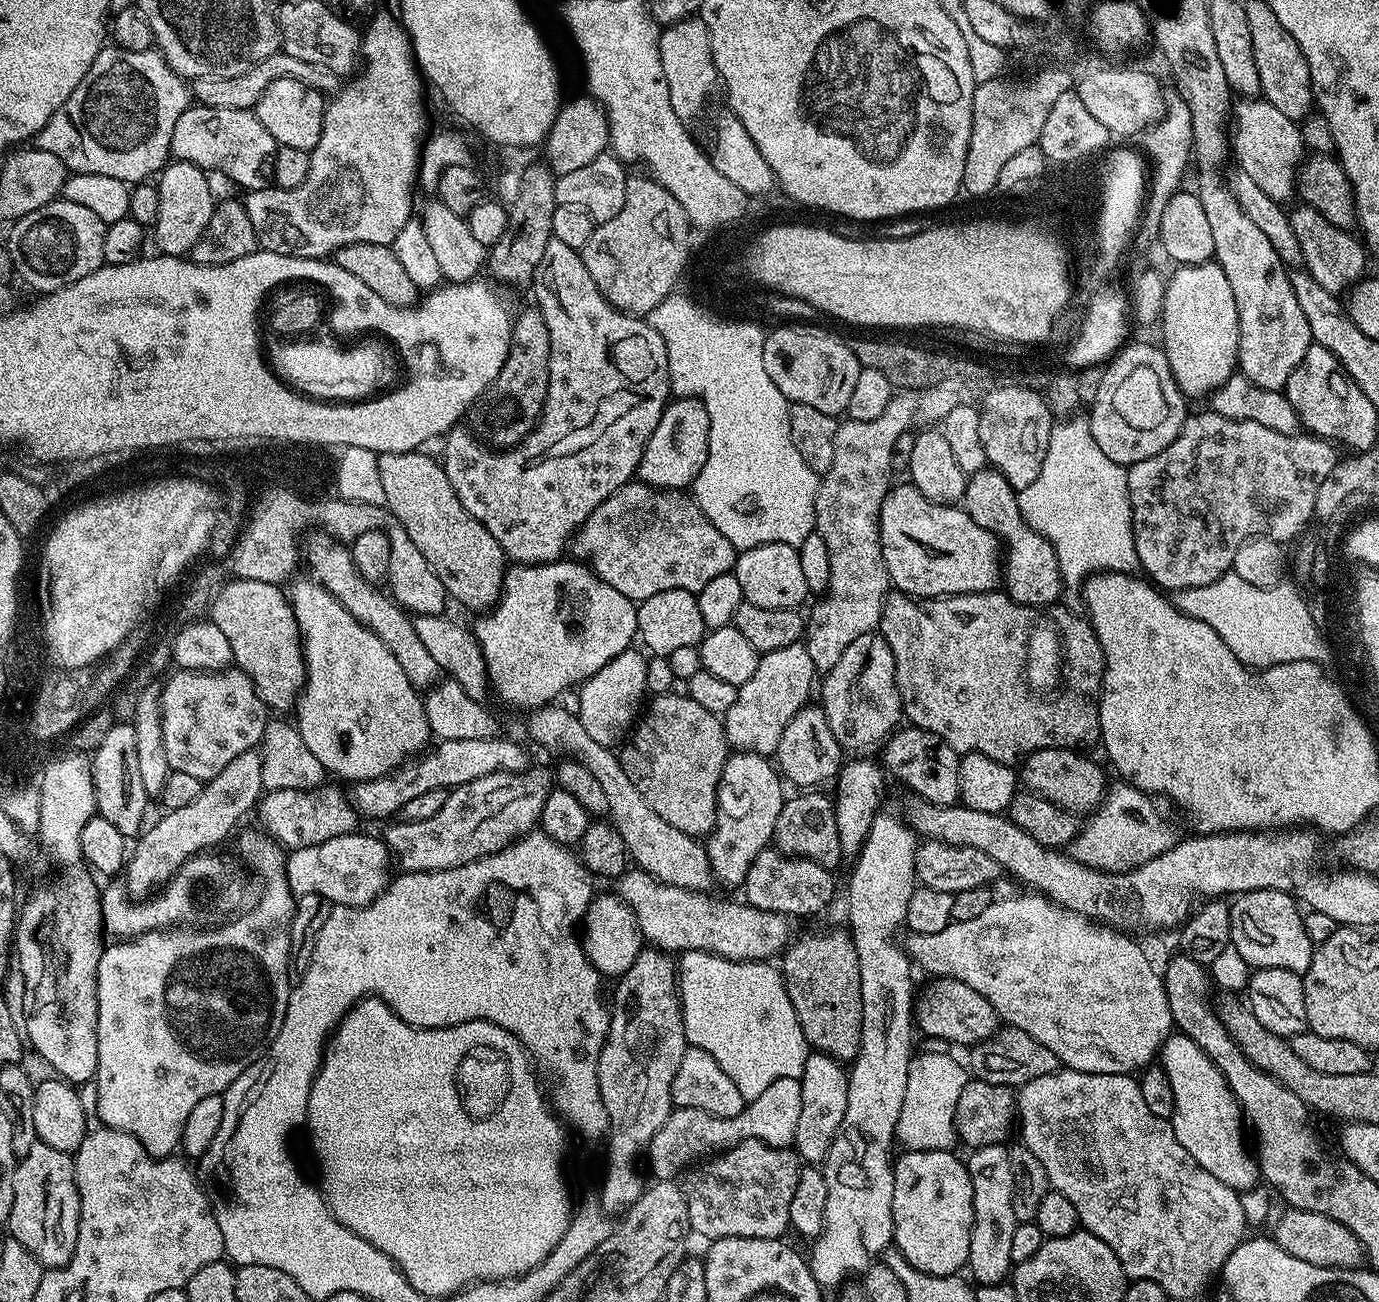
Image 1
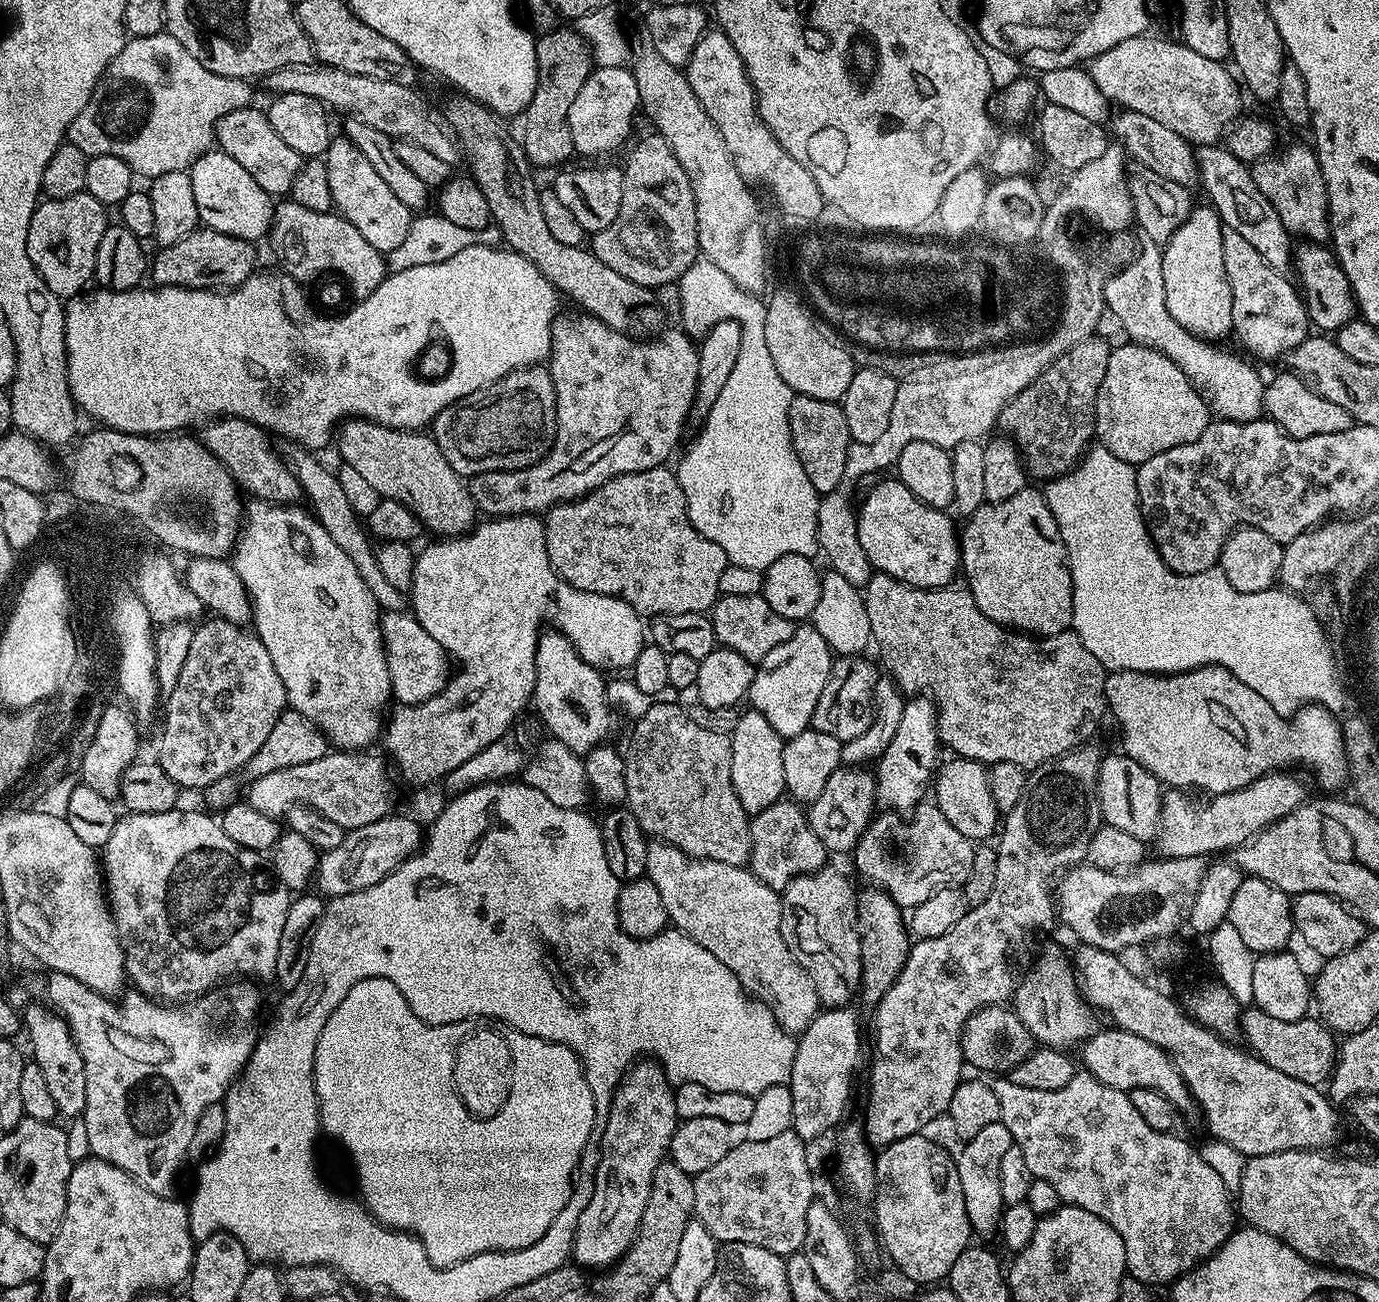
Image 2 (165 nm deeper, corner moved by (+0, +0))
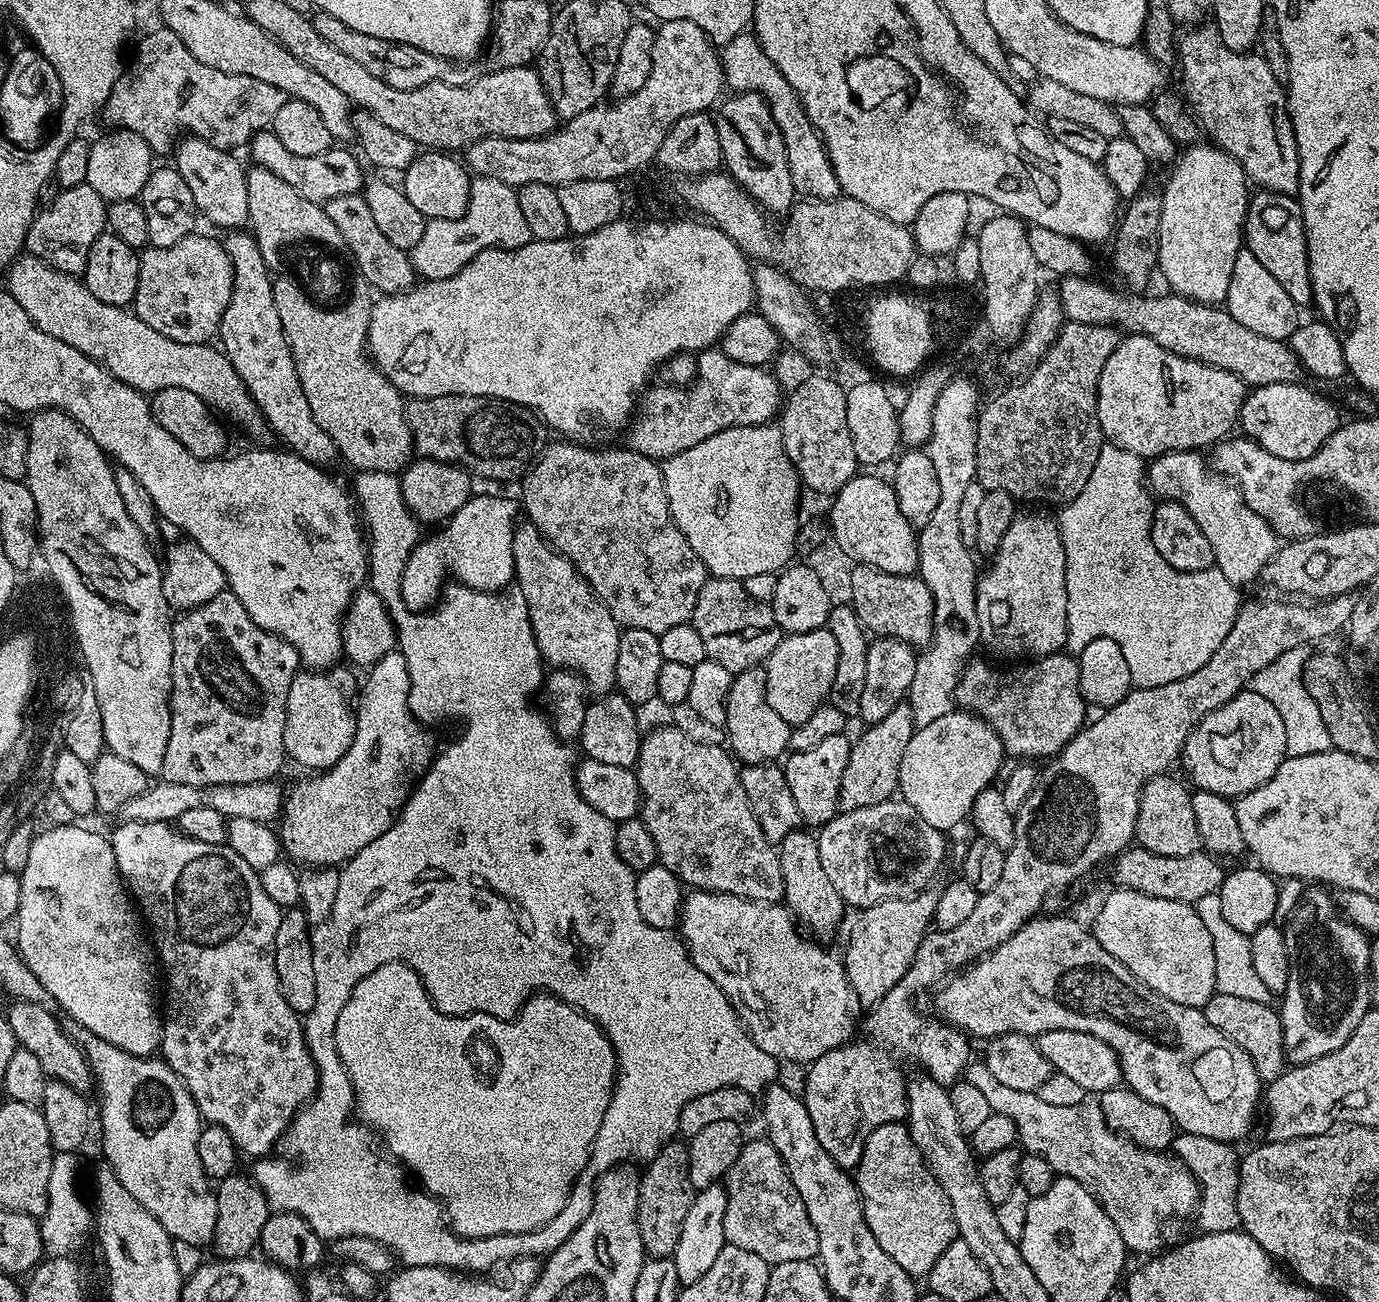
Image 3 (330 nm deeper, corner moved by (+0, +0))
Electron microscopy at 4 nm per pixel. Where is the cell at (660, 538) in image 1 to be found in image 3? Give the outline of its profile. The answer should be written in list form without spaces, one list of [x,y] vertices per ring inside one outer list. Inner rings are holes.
[[[560,442],[564,444],[549,443],[544,451],[536,457],[531,469],[524,473],[522,483],[524,483],[524,504],[522,500],[522,512],[527,519],[546,537],[548,543],[560,552],[573,566],[586,578],[586,582],[594,590],[594,594],[610,610],[610,614],[615,618],[621,629],[637,628],[638,630],[650,630],[656,636],[670,630],[670,626],[689,623],[694,614],[694,602],[698,602],[698,590],[702,590],[704,583],[710,578],[708,567],[690,550],[690,542],[678,530],[676,523],[672,521],[670,506],[666,498],[666,486],[664,485],[664,474],[661,465],[652,460],[646,454],[638,454],[633,448],[621,446],[621,448],[608,448],[605,452],[594,452],[580,442]]]

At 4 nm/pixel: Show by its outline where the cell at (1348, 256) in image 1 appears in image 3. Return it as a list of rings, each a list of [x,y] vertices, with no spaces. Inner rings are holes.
[[[1196,26],[1184,41],[1178,44],[1178,67],[1184,79],[1183,99],[1188,108],[1199,120],[1205,133],[1210,135],[1211,143],[1230,153],[1244,168],[1244,175],[1253,185],[1261,189],[1296,196],[1300,190],[1300,159],[1298,158],[1298,142],[1294,134],[1292,119],[1288,113],[1288,97],[1285,85],[1274,78],[1274,70],[1270,70],[1263,55],[1251,52],[1235,52],[1222,42],[1215,27]]]

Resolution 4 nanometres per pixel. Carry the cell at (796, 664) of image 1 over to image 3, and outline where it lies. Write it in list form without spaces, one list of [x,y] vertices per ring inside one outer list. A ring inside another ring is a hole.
[[[826,626],[809,632],[790,632],[781,635],[778,646],[774,646],[763,669],[766,674],[766,702],[770,702],[770,707],[782,717],[782,722],[793,726],[801,724],[827,701],[828,691],[834,682],[834,670],[838,670],[838,642],[834,642],[834,634],[830,634]]]

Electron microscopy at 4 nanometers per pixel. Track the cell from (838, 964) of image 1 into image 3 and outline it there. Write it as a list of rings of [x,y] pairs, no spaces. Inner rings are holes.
[[[808,830],[791,832],[786,834],[786,838],[778,841],[784,883],[783,903],[801,929],[809,928],[813,932],[811,933],[813,937],[832,936],[844,912],[846,913],[846,905],[844,899],[838,894],[838,890],[834,890],[826,870],[822,870],[822,858],[818,855],[816,836],[804,831]]]

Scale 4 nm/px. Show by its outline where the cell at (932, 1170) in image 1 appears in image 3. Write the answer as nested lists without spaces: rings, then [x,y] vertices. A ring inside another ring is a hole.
[[[907,1123],[887,1124],[878,1126],[870,1138],[866,1138],[860,1161],[854,1169],[856,1189],[860,1192],[860,1201],[864,1204],[866,1226],[870,1226],[870,1234],[878,1238],[878,1246],[902,1266],[914,1278],[927,1277],[928,1272],[942,1258],[942,1250],[950,1246],[958,1238],[954,1210],[950,1210],[950,1198],[946,1198],[946,1190],[938,1186],[934,1174],[928,1168],[924,1155],[912,1137],[912,1129]]]

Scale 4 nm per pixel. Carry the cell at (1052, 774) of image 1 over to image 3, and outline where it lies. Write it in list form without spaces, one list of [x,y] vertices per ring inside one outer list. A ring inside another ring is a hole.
[[[1172,774],[1156,776],[1140,791],[1134,840],[1139,847],[1154,854],[1162,854],[1166,858],[1182,858],[1182,854],[1201,851],[1192,792],[1184,789]]]

